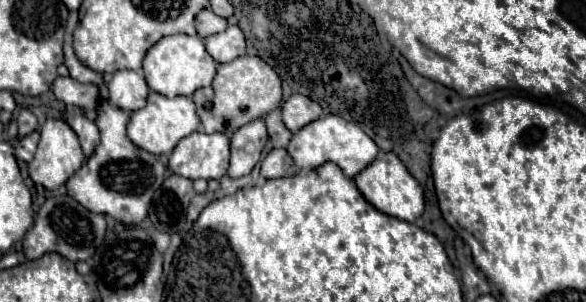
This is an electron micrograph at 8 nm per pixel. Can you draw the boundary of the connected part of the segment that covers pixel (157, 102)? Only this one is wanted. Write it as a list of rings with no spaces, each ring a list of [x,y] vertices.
[[[150,93],[148,95],[148,105],[144,109],[138,109],[134,113],[130,113],[130,121],[128,121],[128,137],[134,145],[138,145],[140,149],[146,149],[152,155],[170,155],[174,145],[194,133],[198,129],[200,121],[196,115],[196,107],[194,101],[190,97],[164,97],[160,93]]]

